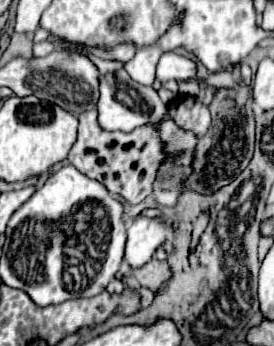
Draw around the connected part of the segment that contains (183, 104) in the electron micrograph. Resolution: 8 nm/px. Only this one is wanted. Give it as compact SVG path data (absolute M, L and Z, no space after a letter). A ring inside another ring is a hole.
M178 95L172 105L168 115L184 129L190 129L196 133L196 137L202 137L208 127L210 127L210 113L206 109L206 105L198 103L194 97L186 97L186 95Z

